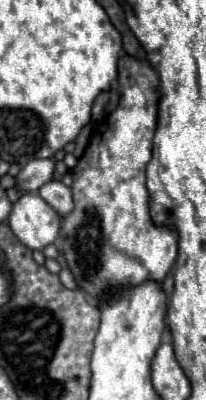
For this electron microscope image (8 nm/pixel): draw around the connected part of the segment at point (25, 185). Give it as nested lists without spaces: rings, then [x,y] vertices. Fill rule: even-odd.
[[[31,159],[17,175],[17,187],[23,191],[39,191],[53,179],[53,159]]]

